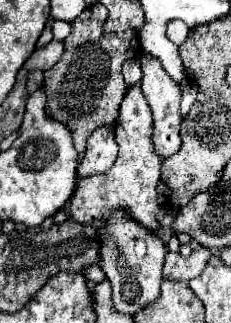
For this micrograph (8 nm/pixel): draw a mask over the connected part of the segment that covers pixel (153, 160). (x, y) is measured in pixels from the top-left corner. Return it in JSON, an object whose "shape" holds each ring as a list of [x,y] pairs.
{"shape":[[[139,84],[129,86],[125,98],[119,106],[119,116],[115,122],[115,140],[119,146],[119,156],[109,172],[103,176],[87,176],[79,180],[75,196],[69,202],[69,212],[75,222],[87,224],[93,220],[107,218],[115,210],[123,210],[131,220],[143,224],[149,230],[157,230],[159,222],[155,218],[159,204],[157,204],[157,184],[159,184],[159,170],[163,158],[155,152],[153,146],[153,118],[147,102],[143,100],[143,92]]]}

